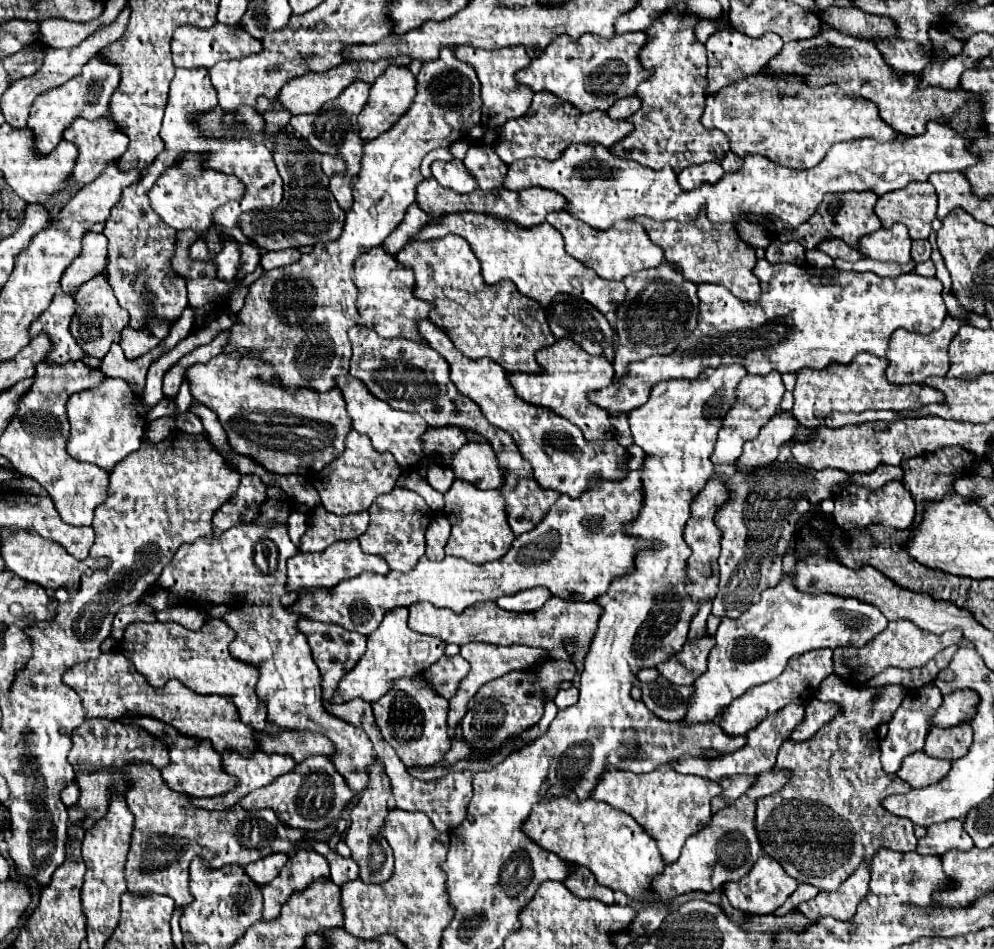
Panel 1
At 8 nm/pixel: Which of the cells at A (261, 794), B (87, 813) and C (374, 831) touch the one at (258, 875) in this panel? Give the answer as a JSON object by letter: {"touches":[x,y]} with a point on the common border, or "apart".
{"A":"apart","B":{"touches":[267,856]},"C":"apart"}

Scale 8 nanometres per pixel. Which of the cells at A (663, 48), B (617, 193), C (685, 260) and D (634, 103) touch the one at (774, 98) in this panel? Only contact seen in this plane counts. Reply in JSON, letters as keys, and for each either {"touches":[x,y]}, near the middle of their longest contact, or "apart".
{"A":{"touches":[711,128]},"B":{"touches":[823,156]},"C":"apart","D":"apart"}

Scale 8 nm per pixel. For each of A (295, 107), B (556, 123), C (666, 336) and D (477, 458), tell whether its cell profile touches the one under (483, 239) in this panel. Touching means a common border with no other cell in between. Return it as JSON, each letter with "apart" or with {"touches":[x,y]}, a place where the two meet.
{"A":"apart","B":"apart","C":{"touches":[625,295]},"D":"apart"}

